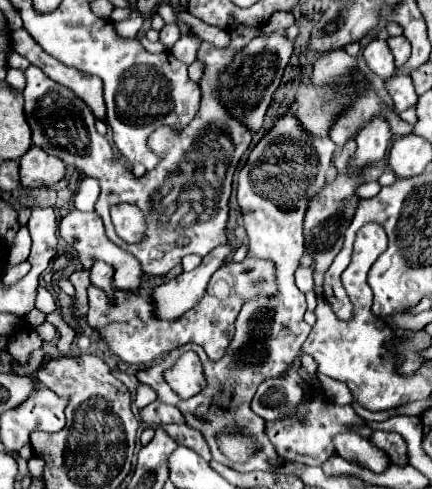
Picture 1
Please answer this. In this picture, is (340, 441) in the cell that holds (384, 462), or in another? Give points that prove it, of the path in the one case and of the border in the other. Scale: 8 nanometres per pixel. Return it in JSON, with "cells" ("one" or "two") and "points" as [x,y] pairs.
{"cells":"one","points":[[351,441]]}

